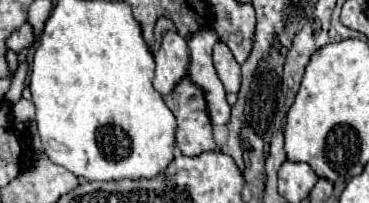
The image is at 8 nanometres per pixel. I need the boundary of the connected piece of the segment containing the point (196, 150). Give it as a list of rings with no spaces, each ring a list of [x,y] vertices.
[[[185,76],[163,100],[177,118],[175,142],[185,156],[199,156],[217,148],[211,134],[211,122],[205,112],[203,92],[189,80],[189,76]]]

